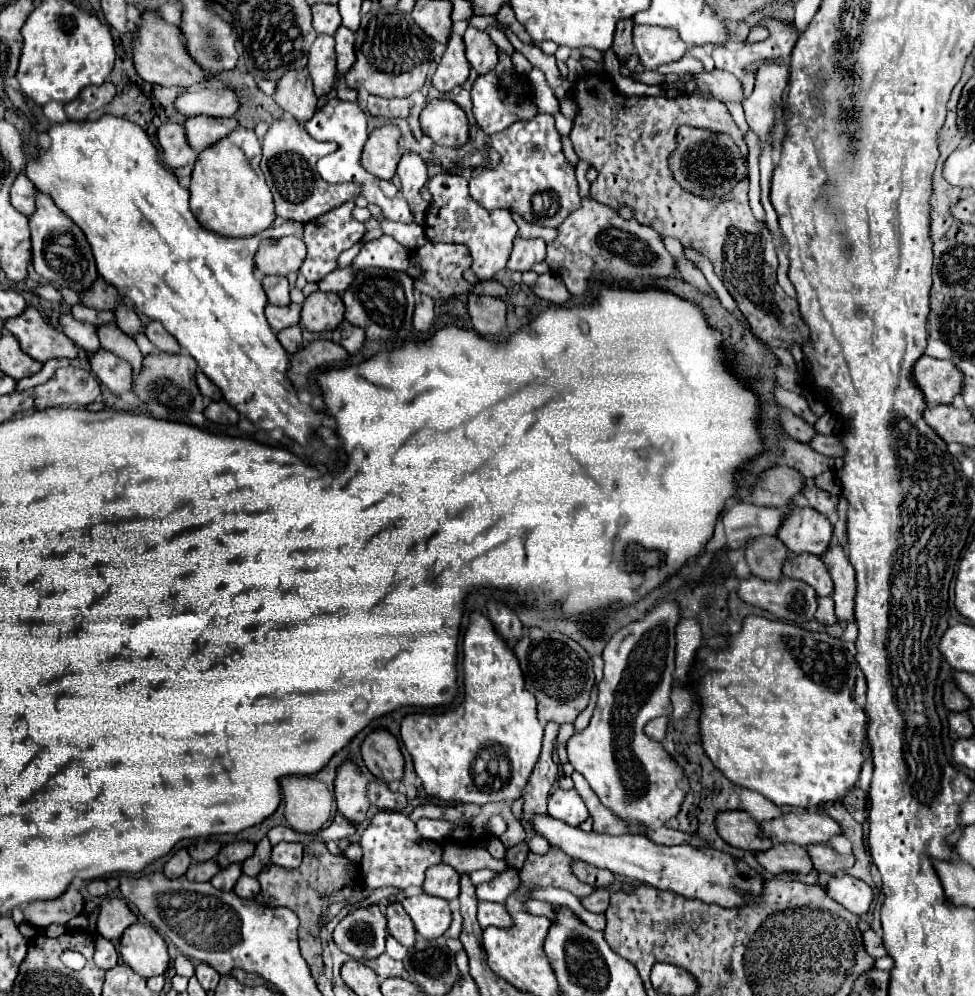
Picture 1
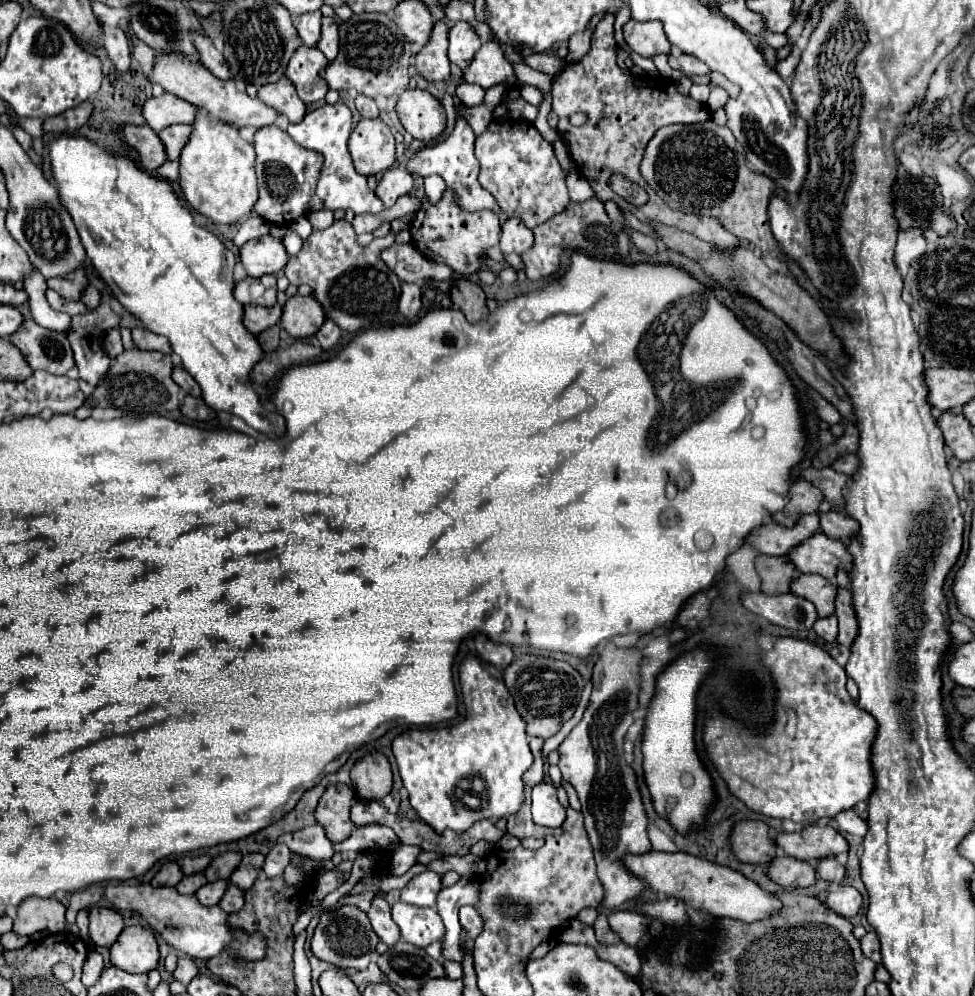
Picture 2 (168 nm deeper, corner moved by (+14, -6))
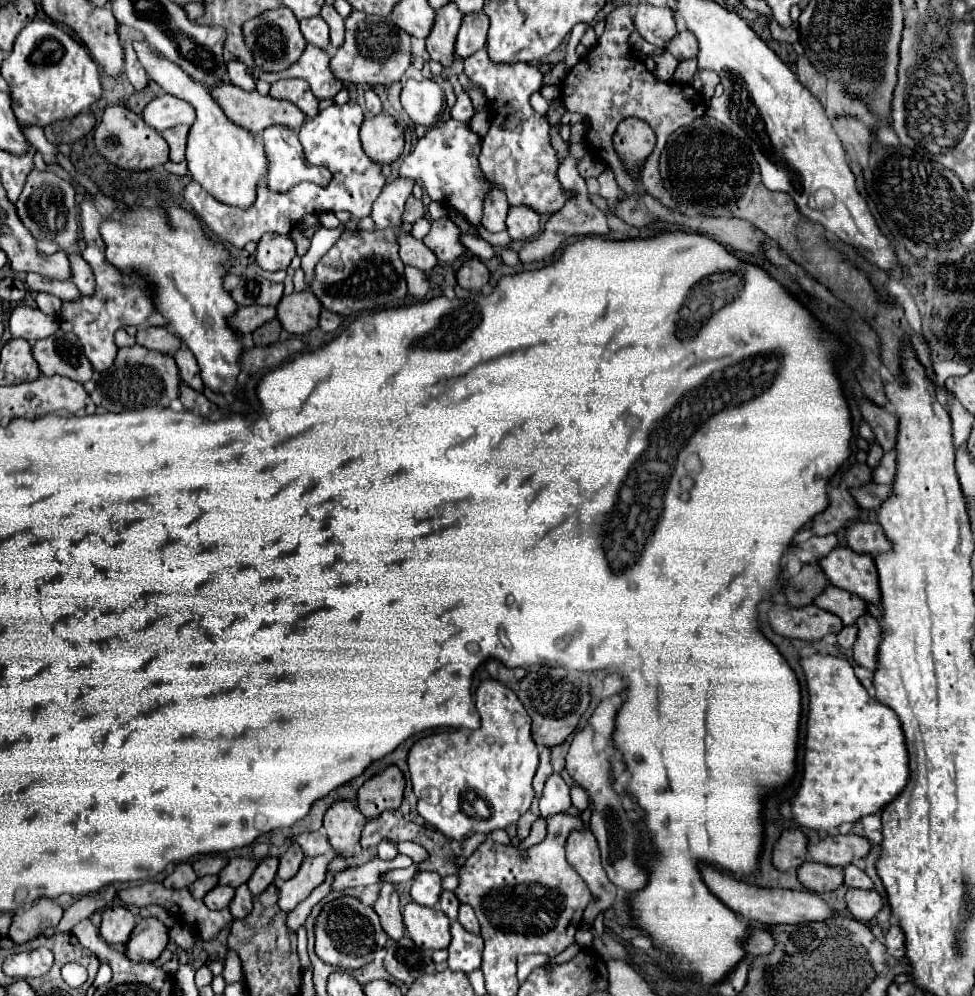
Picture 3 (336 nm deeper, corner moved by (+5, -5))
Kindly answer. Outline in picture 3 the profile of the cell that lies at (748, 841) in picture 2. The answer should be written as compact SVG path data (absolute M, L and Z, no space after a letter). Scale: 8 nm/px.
M785 829L777 843L773 845L771 863L779 871L797 869L801 863L807 861L807 839L801 829Z

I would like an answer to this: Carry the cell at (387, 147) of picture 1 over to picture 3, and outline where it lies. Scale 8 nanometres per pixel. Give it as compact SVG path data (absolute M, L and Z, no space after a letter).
M389 113L367 117L361 125L361 145L371 161L391 165L403 153L403 127Z

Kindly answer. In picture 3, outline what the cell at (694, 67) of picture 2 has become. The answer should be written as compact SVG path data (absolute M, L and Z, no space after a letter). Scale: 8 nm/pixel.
M689 31L677 33L671 43L667 45L667 51L677 59L677 61L685 61L685 59L693 59L699 53L699 45L695 35L691 35Z

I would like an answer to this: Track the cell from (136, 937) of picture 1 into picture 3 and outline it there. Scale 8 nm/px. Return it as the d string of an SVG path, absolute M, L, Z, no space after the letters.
M141 919L125 945L125 955L135 963L149 963L161 955L167 941L167 927L159 919Z

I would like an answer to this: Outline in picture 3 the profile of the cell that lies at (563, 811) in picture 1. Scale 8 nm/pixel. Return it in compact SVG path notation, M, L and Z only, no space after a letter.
M553 773L543 789L543 795L539 799L541 807L541 817L551 817L557 813L563 813L571 807L571 797L569 797L569 787L561 779L561 775Z

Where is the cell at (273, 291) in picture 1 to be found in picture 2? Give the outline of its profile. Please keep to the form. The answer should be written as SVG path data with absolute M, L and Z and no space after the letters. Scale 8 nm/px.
M262 276L262 278L244 278L234 286L234 298L240 304L260 304L260 306L274 306L276 304L276 278Z

